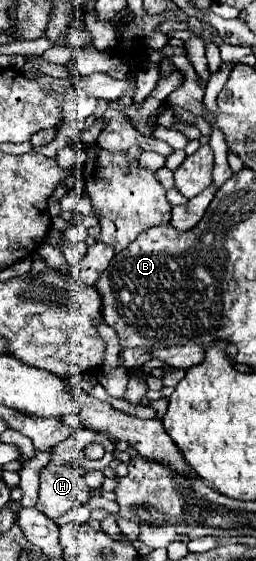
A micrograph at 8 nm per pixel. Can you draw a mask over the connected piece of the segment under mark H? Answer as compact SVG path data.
M69 462L65 466L49 464L39 472L39 502L37 510L47 514L51 520L73 510L79 504L87 504L91 490L85 484L85 468Z

